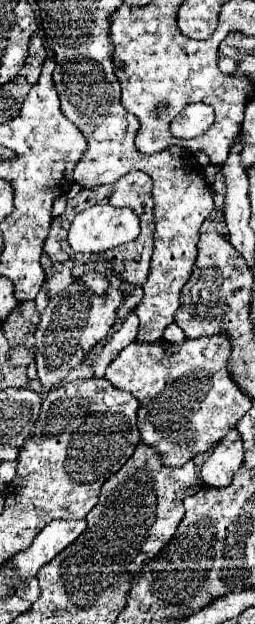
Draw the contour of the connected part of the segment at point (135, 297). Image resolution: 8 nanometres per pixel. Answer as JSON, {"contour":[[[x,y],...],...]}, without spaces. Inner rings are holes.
{"contour":[[[134,286],[134,288],[122,298],[122,306],[120,306],[118,312],[116,312],[116,322],[122,322],[122,320],[128,316],[128,312],[132,312],[132,310],[140,304],[140,300],[142,300],[142,286]]]}

